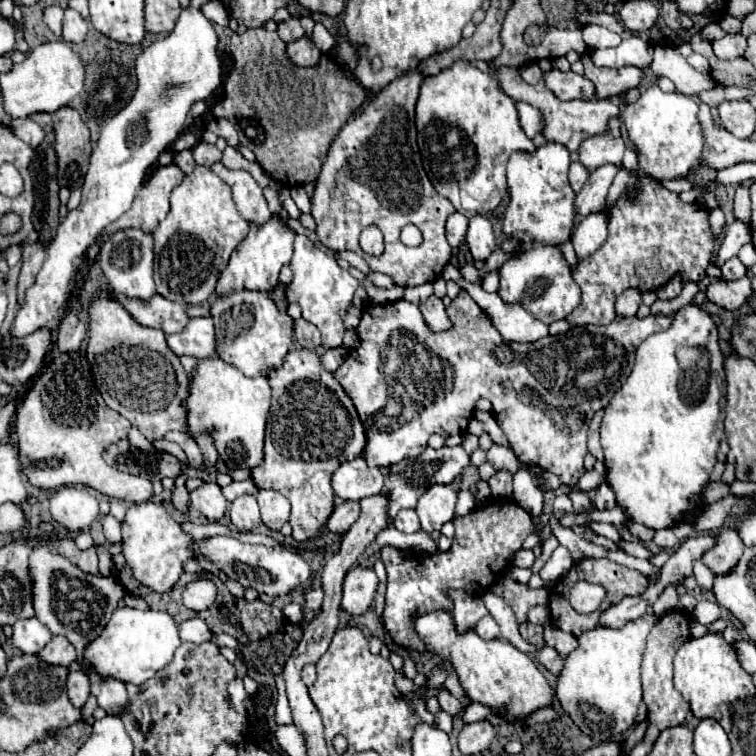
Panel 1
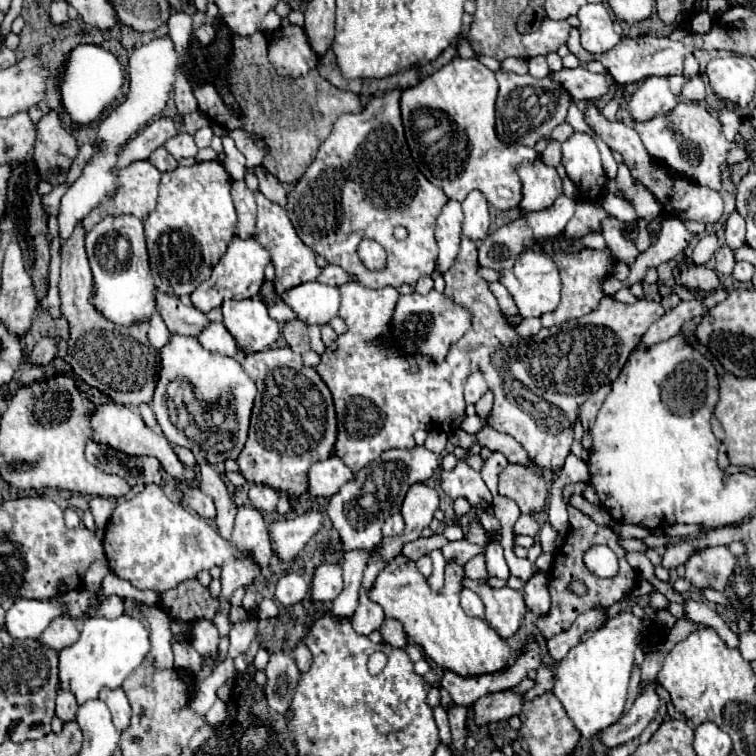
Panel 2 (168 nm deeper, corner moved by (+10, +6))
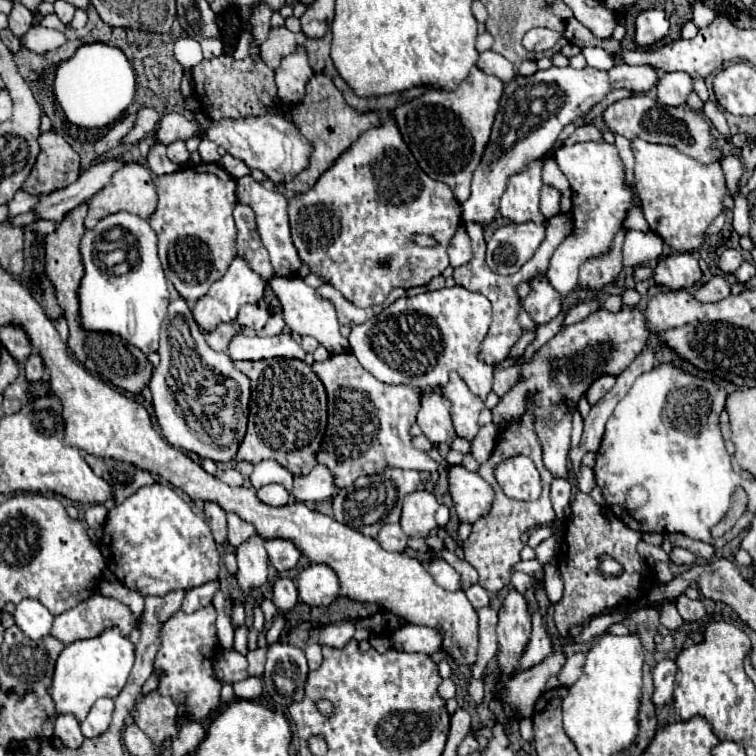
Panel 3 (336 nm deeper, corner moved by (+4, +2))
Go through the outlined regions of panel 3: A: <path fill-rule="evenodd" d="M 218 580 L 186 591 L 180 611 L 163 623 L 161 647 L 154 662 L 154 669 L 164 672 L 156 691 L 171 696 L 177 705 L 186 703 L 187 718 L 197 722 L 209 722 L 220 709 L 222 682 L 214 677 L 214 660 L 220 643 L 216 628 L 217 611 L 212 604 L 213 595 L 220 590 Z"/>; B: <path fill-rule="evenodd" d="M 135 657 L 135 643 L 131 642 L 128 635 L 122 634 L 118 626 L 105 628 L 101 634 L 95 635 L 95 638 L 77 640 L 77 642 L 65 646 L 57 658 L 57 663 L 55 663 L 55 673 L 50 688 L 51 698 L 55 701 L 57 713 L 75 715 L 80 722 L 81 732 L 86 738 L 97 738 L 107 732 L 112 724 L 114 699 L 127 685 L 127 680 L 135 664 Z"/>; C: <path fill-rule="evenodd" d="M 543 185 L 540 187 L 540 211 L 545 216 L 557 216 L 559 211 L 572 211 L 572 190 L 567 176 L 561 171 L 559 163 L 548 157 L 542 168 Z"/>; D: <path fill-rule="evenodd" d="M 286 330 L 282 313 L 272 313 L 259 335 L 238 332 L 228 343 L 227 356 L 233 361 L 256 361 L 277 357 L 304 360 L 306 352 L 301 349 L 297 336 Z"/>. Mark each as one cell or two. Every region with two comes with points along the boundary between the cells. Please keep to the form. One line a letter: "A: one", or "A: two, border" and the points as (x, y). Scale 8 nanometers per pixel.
A: two, border (211, 603), (199, 607), (191, 613), (180, 611)
B: two, border (113, 699), (111, 697), (99, 697), (80, 723)
C: two, border (544, 183), (554, 185), (560, 191), (561, 210)
D: two, border (286, 331), (269, 336), (259, 334)

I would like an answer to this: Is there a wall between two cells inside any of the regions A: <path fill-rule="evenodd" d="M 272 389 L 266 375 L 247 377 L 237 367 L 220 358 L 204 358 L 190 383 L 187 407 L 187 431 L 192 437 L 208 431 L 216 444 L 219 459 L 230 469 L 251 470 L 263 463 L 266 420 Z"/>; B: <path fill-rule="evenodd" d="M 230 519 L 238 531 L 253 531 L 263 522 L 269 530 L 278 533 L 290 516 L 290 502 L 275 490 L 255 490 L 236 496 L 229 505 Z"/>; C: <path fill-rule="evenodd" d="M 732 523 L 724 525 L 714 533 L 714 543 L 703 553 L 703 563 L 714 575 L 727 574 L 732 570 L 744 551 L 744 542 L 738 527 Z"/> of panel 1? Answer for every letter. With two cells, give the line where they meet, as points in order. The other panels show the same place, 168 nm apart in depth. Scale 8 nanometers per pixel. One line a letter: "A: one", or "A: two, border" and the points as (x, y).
A: one
B: two, border (255, 492), (259, 516), (262, 521)
C: one

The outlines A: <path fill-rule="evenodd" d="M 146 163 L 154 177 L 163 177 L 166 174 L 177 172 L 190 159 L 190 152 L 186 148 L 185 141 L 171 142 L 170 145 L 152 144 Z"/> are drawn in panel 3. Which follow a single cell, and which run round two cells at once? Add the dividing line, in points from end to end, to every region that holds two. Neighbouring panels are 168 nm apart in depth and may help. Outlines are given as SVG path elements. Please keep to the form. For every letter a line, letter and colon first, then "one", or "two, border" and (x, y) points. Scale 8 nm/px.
A: two, border (166, 146), (166, 155), (179, 167)

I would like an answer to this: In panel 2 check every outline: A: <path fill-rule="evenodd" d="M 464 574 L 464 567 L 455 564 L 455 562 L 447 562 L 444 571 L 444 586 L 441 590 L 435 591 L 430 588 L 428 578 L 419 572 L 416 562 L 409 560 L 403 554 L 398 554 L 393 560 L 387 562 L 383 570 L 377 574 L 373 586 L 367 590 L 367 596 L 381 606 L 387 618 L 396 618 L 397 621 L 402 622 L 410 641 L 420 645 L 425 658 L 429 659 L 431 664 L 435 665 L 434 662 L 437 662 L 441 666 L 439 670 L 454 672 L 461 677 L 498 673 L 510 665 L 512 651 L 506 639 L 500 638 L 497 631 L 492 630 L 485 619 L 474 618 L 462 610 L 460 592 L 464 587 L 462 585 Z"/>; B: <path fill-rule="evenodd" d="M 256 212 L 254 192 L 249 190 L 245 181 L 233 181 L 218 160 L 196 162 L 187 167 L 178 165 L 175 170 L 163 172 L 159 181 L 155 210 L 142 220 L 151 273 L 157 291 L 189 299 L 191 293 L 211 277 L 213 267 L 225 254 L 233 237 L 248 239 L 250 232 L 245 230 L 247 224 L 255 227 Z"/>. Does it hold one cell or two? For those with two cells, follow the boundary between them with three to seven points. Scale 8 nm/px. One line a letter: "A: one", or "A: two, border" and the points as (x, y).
A: one
B: two, border (234, 181), (230, 188), (230, 194), (237, 219), (235, 224), (236, 235)

